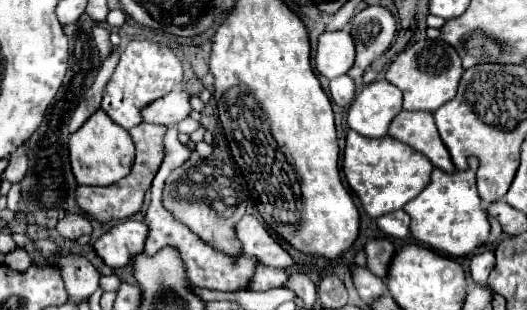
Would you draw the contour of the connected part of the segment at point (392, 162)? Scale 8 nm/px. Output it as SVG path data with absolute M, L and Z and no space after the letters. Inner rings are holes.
M353 130L347 134L345 154L343 154L343 172L351 190L361 200L365 212L371 218L395 212L403 208L409 200L419 196L419 192L431 180L433 164L417 150L407 146L401 140L391 136L383 138L365 138Z

